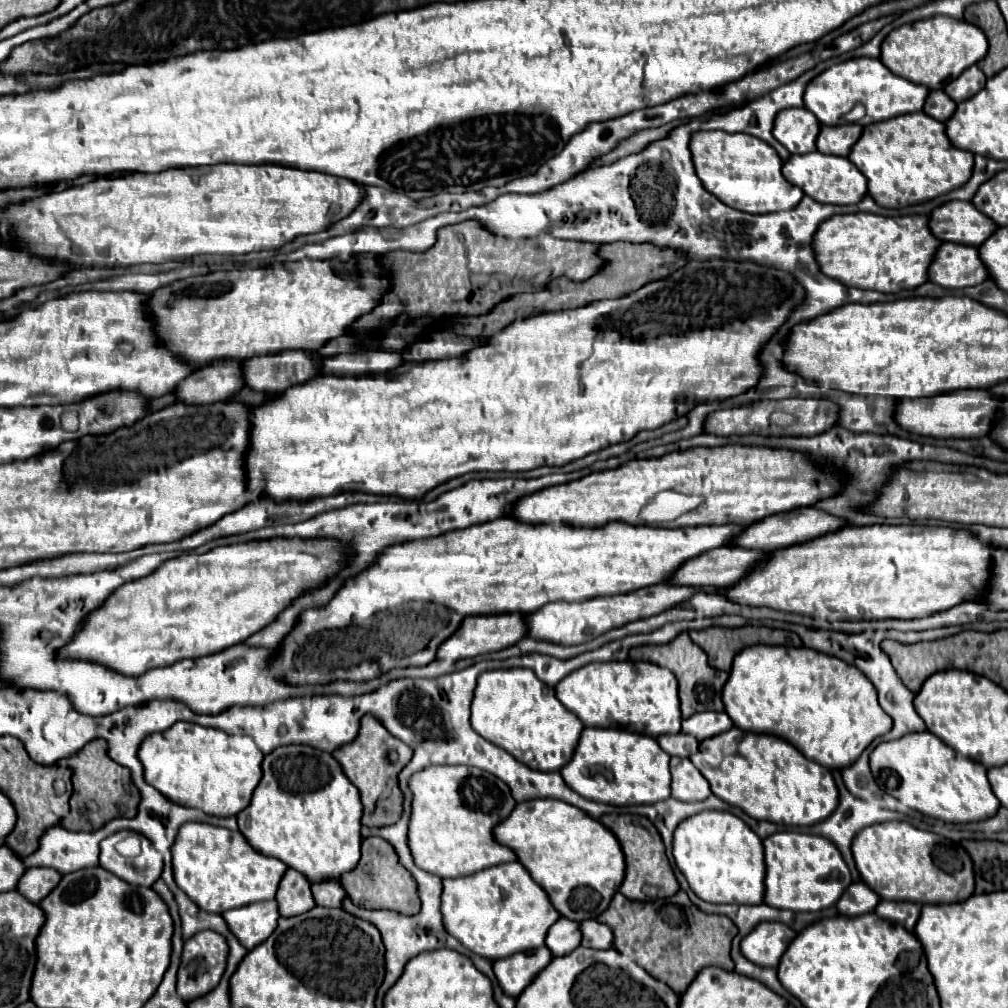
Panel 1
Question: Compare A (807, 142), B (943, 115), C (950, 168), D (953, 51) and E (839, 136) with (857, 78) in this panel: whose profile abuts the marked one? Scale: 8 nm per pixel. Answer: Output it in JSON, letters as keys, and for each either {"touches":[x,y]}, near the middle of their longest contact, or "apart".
{"A":{"touches":[814,115]},"B":{"touches":[926,100]},"C":{"touches":[893,117]},"D":{"touches":[903,77]},"E":{"touches":[832,125]}}

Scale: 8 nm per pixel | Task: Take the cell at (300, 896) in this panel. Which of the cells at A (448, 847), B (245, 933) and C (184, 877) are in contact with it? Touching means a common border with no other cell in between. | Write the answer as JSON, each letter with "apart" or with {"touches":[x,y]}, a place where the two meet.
{"A":"apart","B":{"touches":[277,907]},"C":{"touches":[278,883]}}

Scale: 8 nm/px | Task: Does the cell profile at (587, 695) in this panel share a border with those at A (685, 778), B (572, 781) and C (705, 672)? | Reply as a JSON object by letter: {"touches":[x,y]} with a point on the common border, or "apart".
{"A":"apart","B":{"touches":[622,729]},"C":{"touches":[671,674]}}

